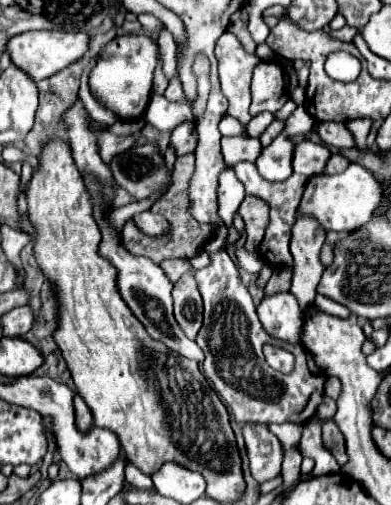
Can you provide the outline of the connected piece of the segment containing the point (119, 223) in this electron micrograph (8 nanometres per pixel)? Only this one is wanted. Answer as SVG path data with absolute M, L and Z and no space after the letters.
M81 173L83 177L83 183L85 183L85 189L89 193L89 199L91 199L91 205L93 205L93 217L101 229L101 243L99 243L99 255L103 259L107 259L111 265L115 265L117 269L117 285L119 285L119 295L123 297L123 301L127 303L127 307L131 307L133 315L145 325L147 333L159 341L163 341L169 349L175 349L177 353L189 357L189 359L195 359L195 361L203 361L203 351L199 349L199 345L191 339L187 339L183 335L183 331L179 329L175 317L173 317L173 299L171 299L171 289L173 289L173 283L167 279L167 275L163 273L163 269L153 263L151 259L147 257L135 257L133 253L129 253L125 249L125 245L121 243L123 239L123 225L127 223L127 219L141 211L141 209L147 209L147 205L151 205L149 201L143 201L143 203L129 203L121 209L113 207L107 203L105 199L105 193L103 193L103 183L99 181L97 175L93 173Z

